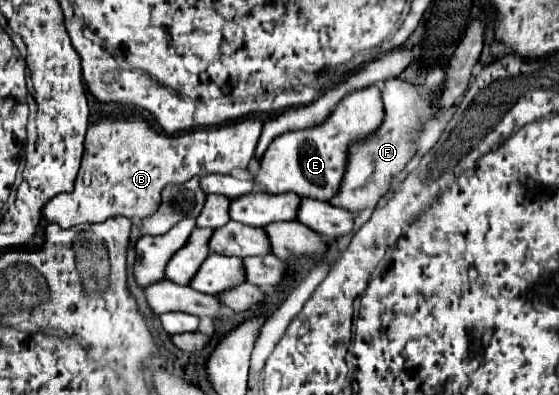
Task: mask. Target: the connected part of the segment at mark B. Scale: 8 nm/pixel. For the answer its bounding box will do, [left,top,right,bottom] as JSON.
[43,116,263,228]

